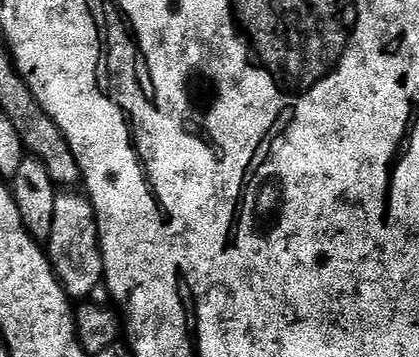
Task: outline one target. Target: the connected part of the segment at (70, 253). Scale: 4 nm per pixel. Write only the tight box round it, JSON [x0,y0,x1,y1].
[45,189,103,301]

